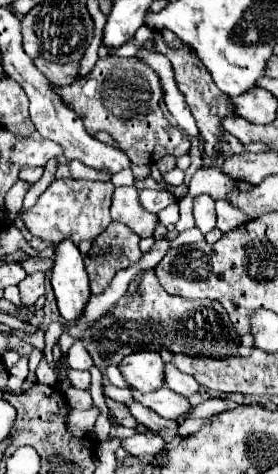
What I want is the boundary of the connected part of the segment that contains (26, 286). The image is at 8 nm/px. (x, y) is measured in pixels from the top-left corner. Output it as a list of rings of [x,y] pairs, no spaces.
[[[35,272],[35,274],[29,274],[21,284],[19,284],[19,294],[21,294],[21,302],[25,306],[33,306],[35,300],[39,296],[45,294],[45,274],[43,272]]]

